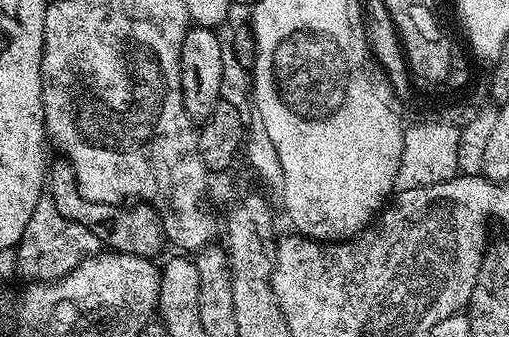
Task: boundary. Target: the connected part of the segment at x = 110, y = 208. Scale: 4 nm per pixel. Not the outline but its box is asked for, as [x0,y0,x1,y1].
[47,162,166,258]

